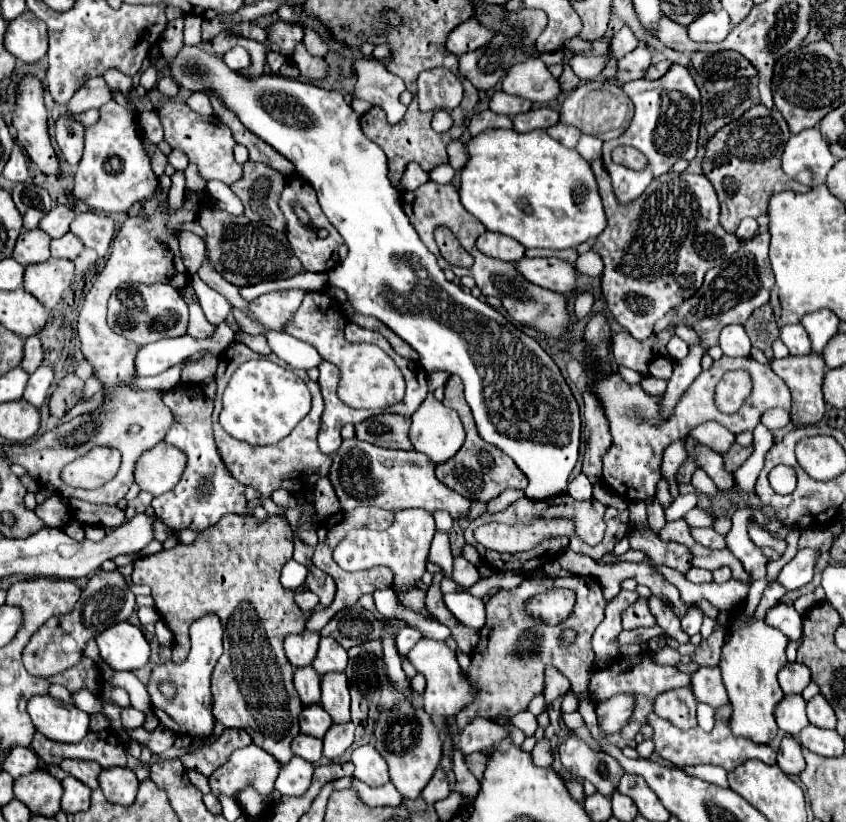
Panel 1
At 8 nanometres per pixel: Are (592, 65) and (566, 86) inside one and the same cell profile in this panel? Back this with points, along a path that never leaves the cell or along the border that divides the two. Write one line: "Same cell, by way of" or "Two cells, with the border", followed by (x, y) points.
Two cells, with the border (567, 61), (568, 65), (571, 67), (571, 70), (573, 70), (573, 72), (583, 82)

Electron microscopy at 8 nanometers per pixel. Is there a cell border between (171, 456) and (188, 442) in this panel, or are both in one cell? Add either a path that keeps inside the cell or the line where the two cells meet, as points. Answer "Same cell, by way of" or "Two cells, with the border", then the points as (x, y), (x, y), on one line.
Two cells, with the border (154, 497), (162, 496), (165, 492), (173, 490), (179, 483), (188, 462), (188, 456), (180, 448), (164, 441)

